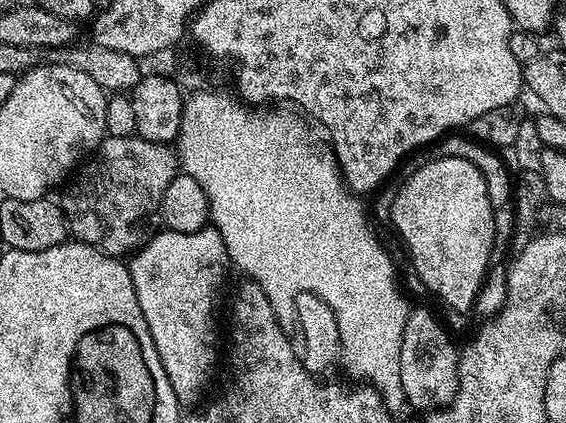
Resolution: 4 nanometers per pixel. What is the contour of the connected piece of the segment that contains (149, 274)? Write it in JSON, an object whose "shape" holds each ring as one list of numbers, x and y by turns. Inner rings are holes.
{"shape":[[214,227,188,233,164,228,147,238,130,258,129,268,133,287,137,291,137,303,141,303,141,315,145,315,149,335,153,335,161,367,165,367,165,375,169,375,169,387,173,387,180,402,197,400,219,353,219,329,215,324,219,321,219,296,223,293,229,270,225,239,221,239,218,229]]}

